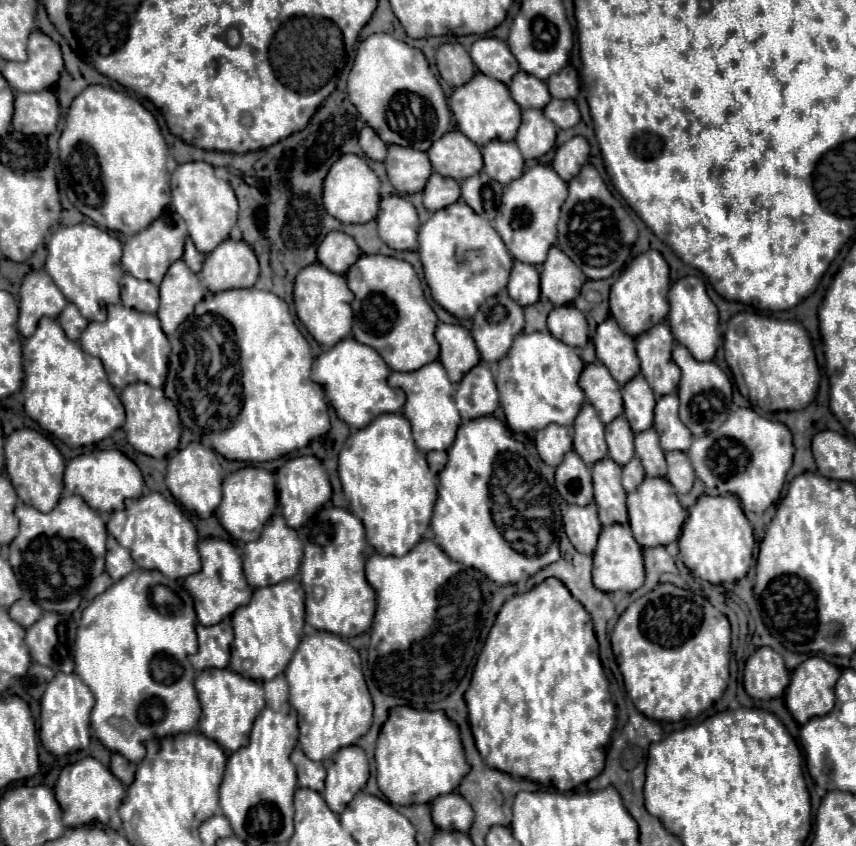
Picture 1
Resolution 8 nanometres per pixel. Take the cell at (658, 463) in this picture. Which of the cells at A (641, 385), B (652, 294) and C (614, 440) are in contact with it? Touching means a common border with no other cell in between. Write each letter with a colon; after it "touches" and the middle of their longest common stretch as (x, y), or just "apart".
A: touches (644, 429)
B: apart
C: touches (634, 445)

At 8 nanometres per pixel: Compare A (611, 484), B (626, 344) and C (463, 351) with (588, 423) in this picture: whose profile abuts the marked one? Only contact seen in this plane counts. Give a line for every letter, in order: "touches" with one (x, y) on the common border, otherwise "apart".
A: touches (599, 459)
B: apart
C: apart

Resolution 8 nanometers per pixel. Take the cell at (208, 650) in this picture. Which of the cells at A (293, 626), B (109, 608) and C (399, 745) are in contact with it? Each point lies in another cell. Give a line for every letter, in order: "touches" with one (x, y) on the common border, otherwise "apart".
A: touches (231, 642)
B: touches (196, 649)
C: apart

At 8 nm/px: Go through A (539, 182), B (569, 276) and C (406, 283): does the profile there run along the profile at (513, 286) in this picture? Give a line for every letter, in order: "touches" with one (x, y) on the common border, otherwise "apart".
A: touches (525, 262)
B: touches (539, 277)
C: apart

